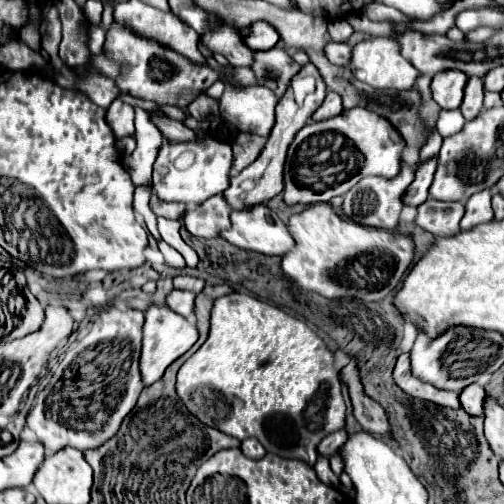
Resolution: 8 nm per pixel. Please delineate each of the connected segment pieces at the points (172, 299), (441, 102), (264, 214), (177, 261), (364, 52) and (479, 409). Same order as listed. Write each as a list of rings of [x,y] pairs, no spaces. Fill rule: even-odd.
[[[172,290],[172,292],[166,296],[166,306],[168,306],[172,312],[184,316],[186,320],[190,320],[190,322],[194,324],[194,322],[196,322],[196,318],[194,318],[194,296],[196,296],[194,292]]]
[[[442,72],[432,80],[432,96],[442,110],[456,110],[462,102],[462,90],[466,84],[466,74],[462,72]]]
[[[266,204],[250,212],[232,212],[232,228],[222,236],[240,248],[268,256],[284,256],[294,248],[290,230]]]
[[[162,239],[158,241],[158,246],[160,246],[160,252],[164,254],[164,260],[166,260],[166,264],[170,268],[184,268],[186,266],[184,264],[184,258],[172,246],[168,246]]]
[[[370,38],[356,44],[350,68],[358,80],[378,90],[412,90],[420,76],[420,72],[400,54],[400,44],[392,38]]]
[[[470,384],[462,394],[460,394],[460,404],[466,414],[470,416],[482,416],[484,414],[484,398],[486,392],[478,384]]]

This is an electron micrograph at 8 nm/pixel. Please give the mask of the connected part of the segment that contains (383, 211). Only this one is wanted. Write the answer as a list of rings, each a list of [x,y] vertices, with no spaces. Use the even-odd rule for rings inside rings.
[[[402,162],[402,168],[398,172],[398,176],[394,178],[382,178],[382,176],[368,176],[364,180],[360,180],[354,188],[350,188],[344,194],[344,204],[342,210],[348,218],[352,218],[358,224],[364,226],[372,226],[372,228],[382,228],[382,230],[394,230],[398,224],[398,216],[402,210],[402,202],[400,196],[402,192],[408,188],[408,184],[414,180],[414,170],[416,166],[410,166],[406,162]]]

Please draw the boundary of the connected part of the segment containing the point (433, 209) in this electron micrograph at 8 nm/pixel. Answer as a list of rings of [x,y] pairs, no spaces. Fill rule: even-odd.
[[[428,198],[418,206],[416,224],[436,236],[454,236],[460,232],[460,220],[464,216],[462,202],[440,202]]]

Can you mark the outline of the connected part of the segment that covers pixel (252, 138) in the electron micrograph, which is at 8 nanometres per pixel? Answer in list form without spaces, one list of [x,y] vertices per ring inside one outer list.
[[[238,132],[238,136],[232,142],[232,150],[234,150],[234,166],[232,166],[232,172],[238,174],[244,168],[248,168],[250,162],[254,162],[260,156],[264,144],[266,144],[266,138],[258,136],[258,134]]]

